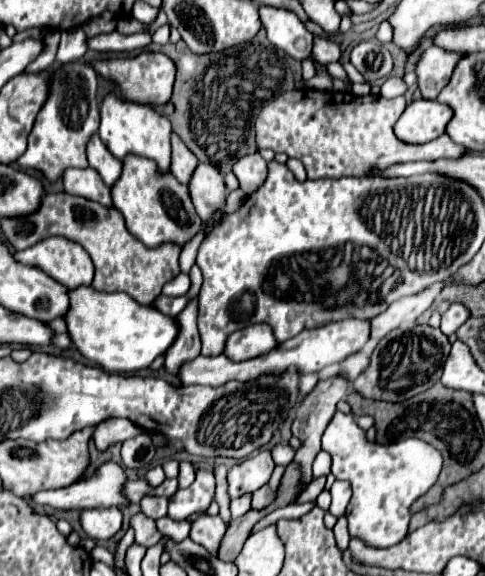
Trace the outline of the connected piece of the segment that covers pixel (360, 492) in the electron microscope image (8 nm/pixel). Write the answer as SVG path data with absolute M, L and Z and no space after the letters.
M336 412L332 422L328 424L324 436L322 436L322 448L330 452L332 456L332 474L336 480L346 480L352 486L352 500L346 510L348 518L348 530L352 538L362 538L370 548L390 548L408 534L410 518L412 518L412 504L424 496L438 480L442 472L442 454L434 450L434 446L418 440L418 438L406 438L400 442L394 442L390 446L382 446L376 442L366 440L366 432L356 424L352 414Z

